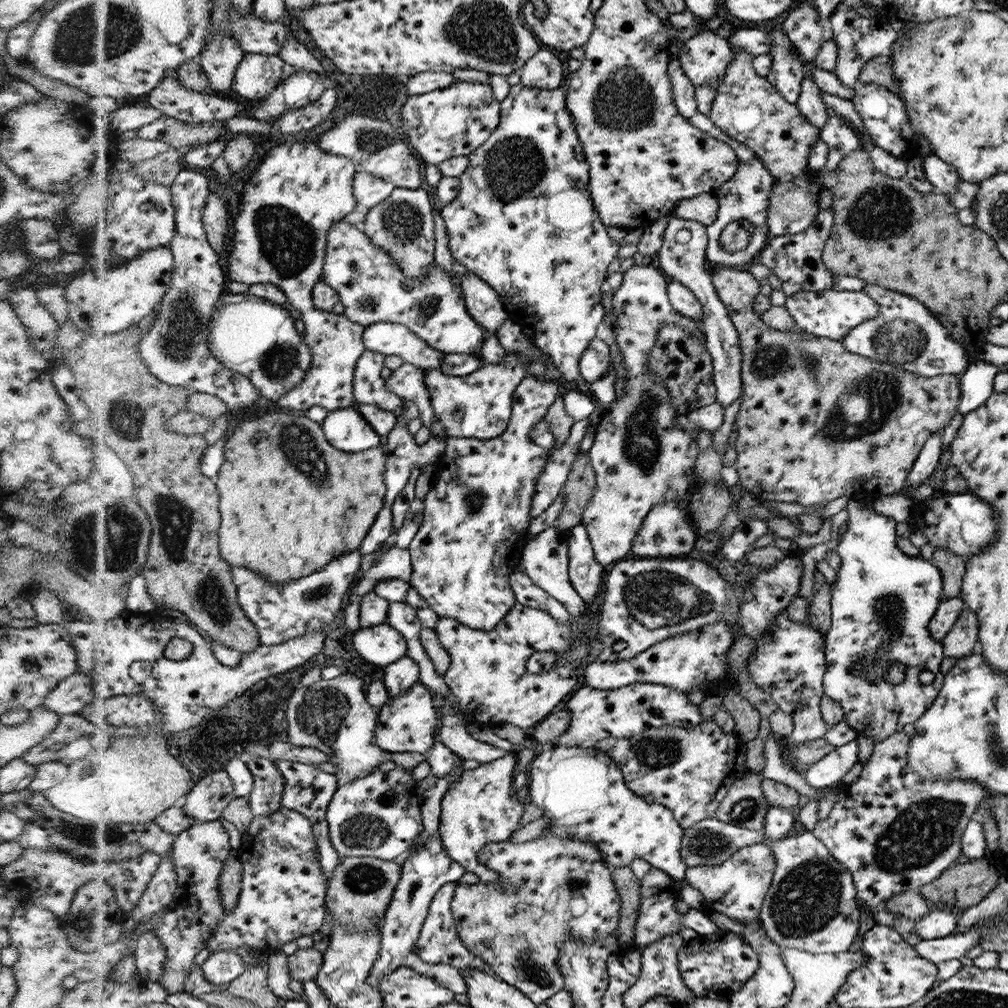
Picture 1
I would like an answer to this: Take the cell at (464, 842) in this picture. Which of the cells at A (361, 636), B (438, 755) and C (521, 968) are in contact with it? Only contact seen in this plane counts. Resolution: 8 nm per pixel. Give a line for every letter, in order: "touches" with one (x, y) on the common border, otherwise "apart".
A: apart
B: touches (458, 778)
C: touches (489, 866)

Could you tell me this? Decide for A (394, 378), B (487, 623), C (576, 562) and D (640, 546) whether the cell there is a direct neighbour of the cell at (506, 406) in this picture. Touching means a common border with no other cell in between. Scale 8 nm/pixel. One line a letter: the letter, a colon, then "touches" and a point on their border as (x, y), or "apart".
A: touches (428, 394)
B: touches (506, 425)
C: apart
D: apart

